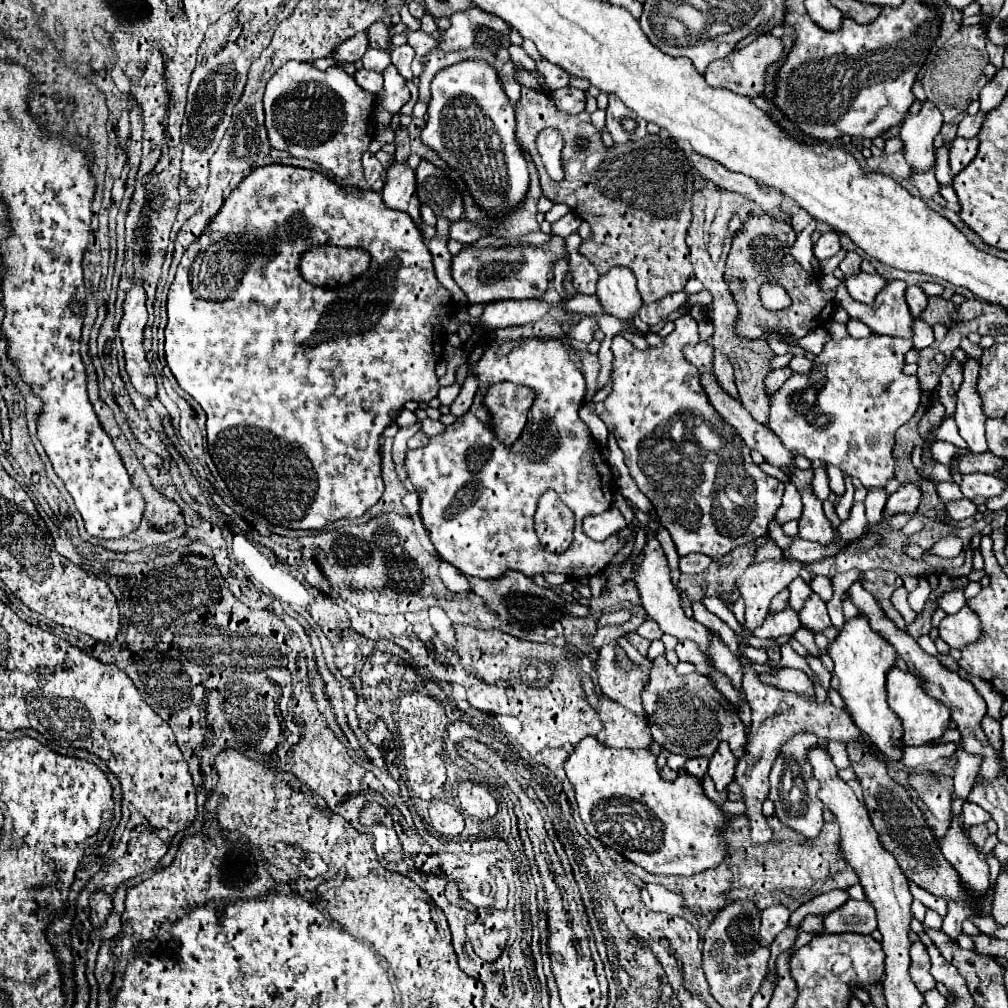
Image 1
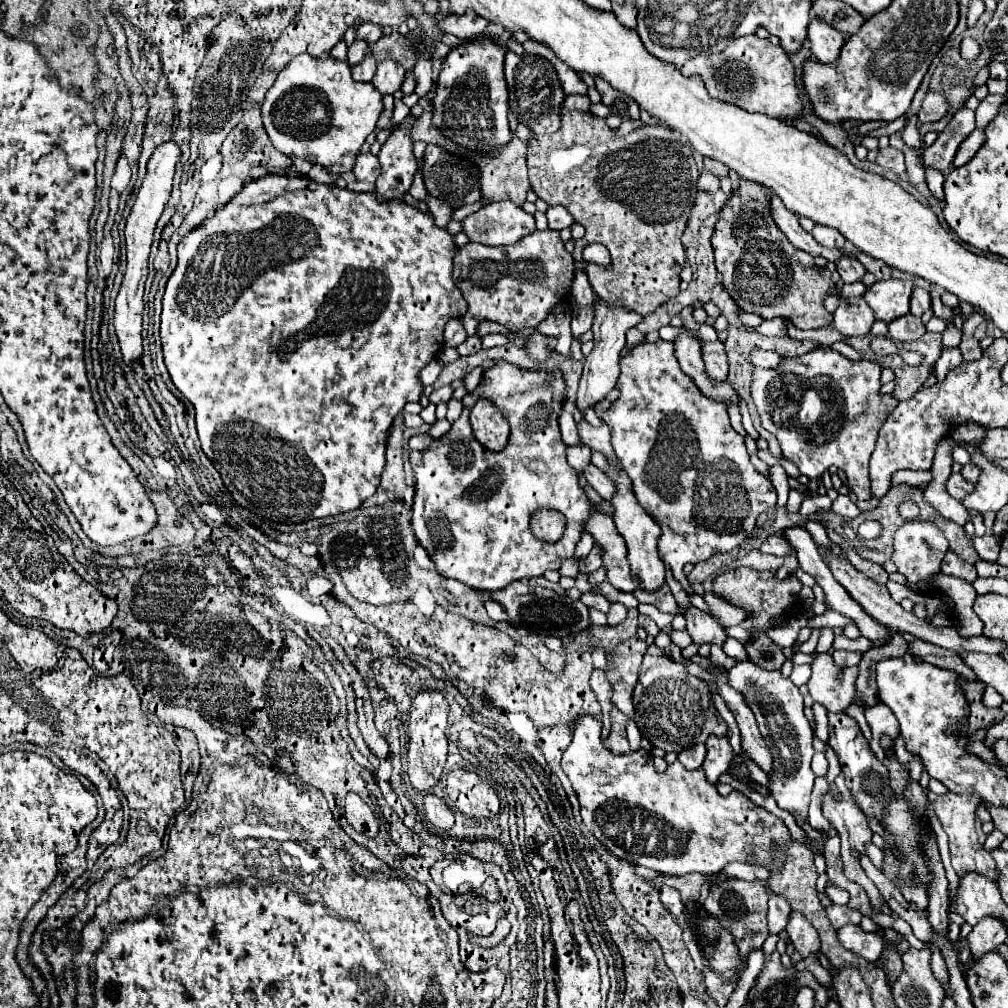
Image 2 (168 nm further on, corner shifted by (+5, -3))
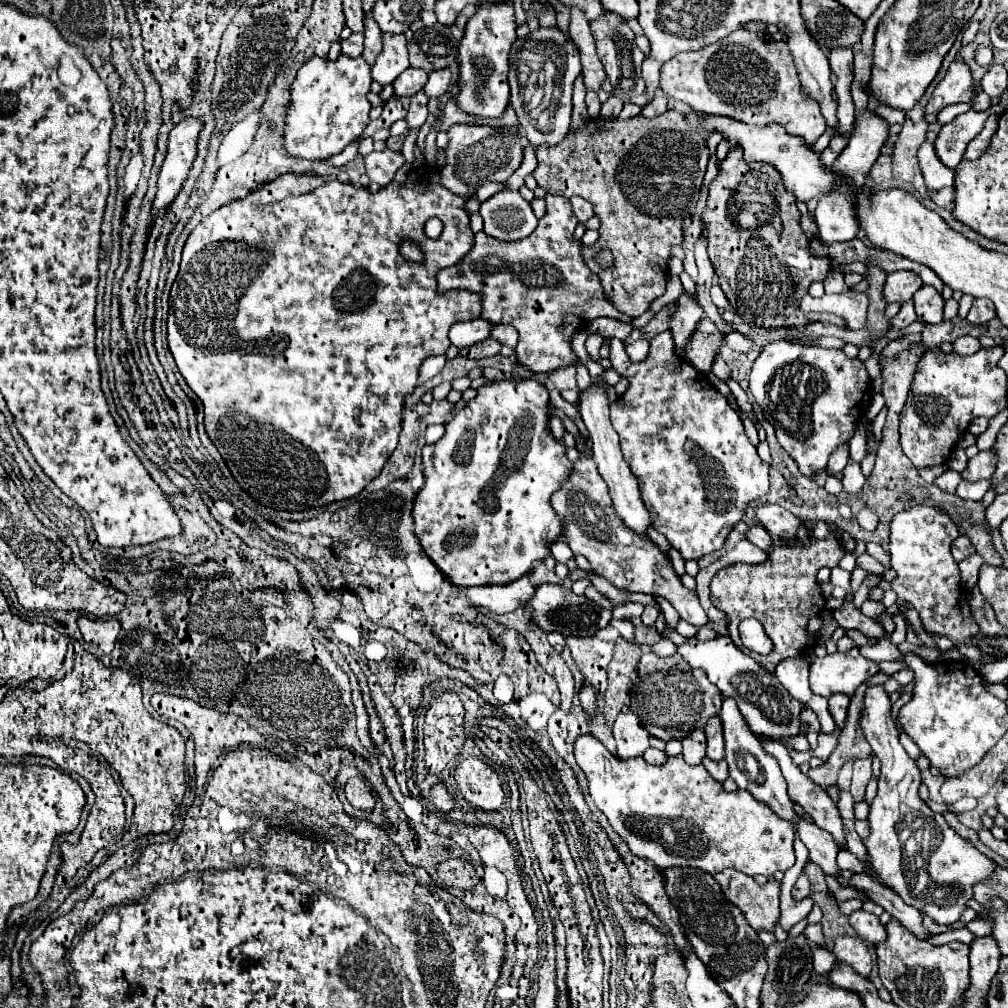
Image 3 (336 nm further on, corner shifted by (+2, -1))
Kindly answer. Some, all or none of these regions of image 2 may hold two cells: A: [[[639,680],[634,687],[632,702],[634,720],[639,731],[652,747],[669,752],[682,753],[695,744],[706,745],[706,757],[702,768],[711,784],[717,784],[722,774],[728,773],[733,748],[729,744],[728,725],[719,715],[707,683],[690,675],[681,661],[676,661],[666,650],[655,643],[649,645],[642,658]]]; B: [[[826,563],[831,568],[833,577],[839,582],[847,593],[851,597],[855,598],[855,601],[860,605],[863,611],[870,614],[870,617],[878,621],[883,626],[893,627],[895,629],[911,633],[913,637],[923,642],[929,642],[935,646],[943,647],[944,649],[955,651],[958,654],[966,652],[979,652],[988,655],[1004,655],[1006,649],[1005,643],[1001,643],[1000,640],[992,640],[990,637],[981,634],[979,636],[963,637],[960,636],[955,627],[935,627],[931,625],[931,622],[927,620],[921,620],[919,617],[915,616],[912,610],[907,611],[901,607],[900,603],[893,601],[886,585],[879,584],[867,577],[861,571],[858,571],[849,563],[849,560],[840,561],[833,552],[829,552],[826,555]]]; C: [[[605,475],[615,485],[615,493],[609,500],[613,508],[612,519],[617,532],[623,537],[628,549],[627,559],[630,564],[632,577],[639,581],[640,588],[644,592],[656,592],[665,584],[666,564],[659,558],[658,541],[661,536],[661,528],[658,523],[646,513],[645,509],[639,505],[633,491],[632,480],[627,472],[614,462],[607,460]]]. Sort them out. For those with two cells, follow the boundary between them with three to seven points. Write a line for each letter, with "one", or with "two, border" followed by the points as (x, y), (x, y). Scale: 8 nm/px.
A: two, border (727, 736), (718, 736), (712, 733), (705, 743)
B: one
C: one

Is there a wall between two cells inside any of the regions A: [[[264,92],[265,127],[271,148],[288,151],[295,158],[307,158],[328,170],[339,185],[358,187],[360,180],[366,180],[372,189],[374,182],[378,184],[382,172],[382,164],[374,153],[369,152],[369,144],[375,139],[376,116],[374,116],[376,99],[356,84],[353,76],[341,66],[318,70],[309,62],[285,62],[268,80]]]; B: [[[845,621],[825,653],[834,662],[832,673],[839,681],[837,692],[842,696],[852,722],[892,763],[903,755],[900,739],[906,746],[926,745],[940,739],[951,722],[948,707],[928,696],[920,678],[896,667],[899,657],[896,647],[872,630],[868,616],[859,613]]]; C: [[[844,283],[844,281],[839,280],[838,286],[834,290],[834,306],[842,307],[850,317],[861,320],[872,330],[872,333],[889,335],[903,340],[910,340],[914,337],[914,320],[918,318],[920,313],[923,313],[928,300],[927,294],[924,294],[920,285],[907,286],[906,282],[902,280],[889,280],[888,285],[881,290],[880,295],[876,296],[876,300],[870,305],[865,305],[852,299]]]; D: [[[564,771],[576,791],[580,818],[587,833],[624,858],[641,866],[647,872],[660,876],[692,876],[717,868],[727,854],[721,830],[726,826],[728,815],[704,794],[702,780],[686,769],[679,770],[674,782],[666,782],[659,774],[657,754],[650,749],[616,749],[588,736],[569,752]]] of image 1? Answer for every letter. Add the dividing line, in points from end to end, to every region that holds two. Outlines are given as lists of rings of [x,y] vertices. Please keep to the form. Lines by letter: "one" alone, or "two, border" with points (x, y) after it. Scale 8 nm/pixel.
A: two, border (368, 151), (361, 157), (361, 166), (365, 178)
B: two, border (895, 667), (885, 677), (886, 703), (901, 723), (903, 738)
C: two, border (907, 286), (904, 291), (905, 303), (909, 313), (914, 318)
D: one

